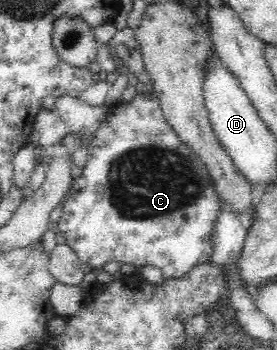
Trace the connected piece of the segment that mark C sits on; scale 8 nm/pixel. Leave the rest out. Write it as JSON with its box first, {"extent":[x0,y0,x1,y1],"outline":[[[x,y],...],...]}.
{"extent":[55,93,221,279],"outline":[[[137,93],[130,102],[111,106],[92,138],[90,158],[83,167],[82,176],[73,179],[70,192],[62,203],[64,214],[55,225],[78,260],[95,270],[112,260],[121,265],[152,265],[162,270],[165,279],[183,278],[197,264],[211,260],[212,231],[221,203],[205,164],[180,141],[163,116],[157,94]]]}

